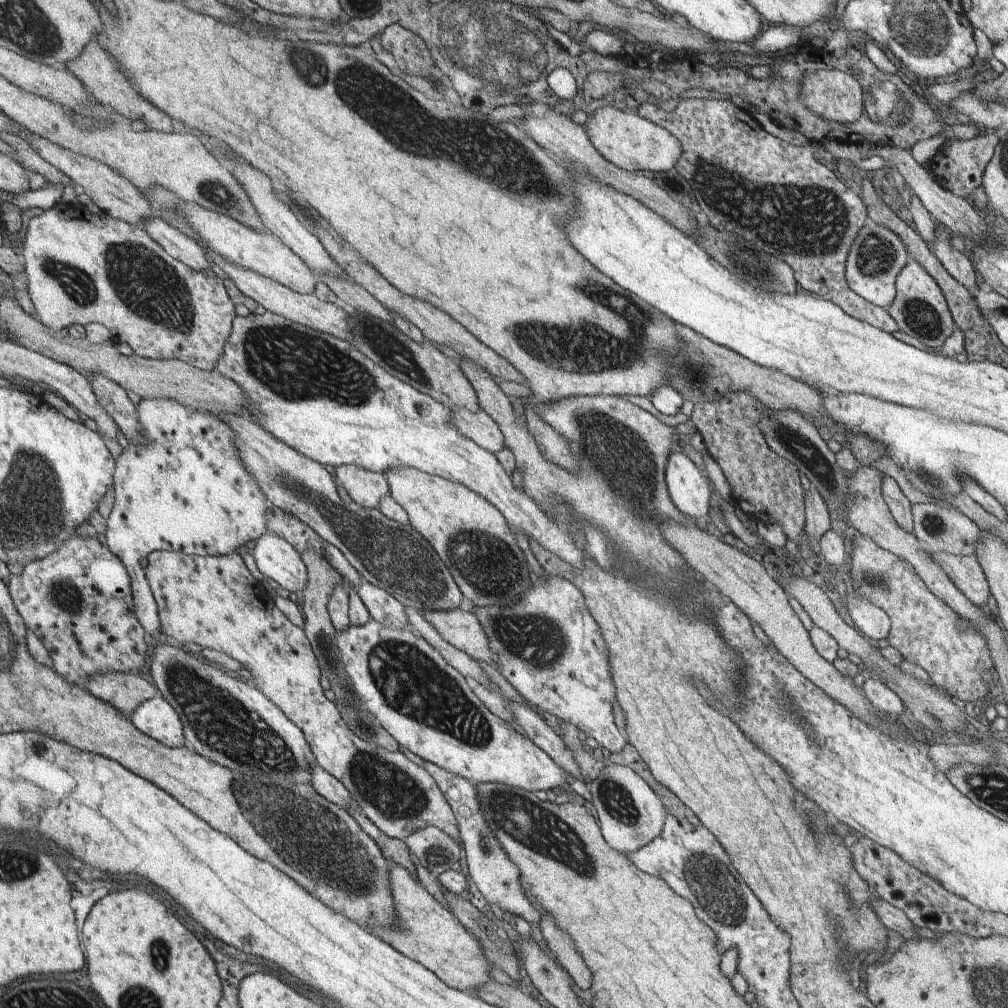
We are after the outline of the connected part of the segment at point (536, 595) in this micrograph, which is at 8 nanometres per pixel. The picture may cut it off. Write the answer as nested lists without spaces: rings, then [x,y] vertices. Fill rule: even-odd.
[[[560,576],[536,578],[534,580],[534,588],[530,588],[530,596],[526,595],[526,598],[520,604],[510,605],[508,608],[504,608],[504,606],[480,608],[480,606],[474,605],[472,606],[472,613],[476,614],[478,620],[481,621],[482,628],[485,629],[491,641],[493,652],[498,656],[498,662],[495,667],[528,704],[534,708],[536,707],[542,714],[546,714],[551,721],[555,719],[555,721],[566,720],[566,722],[572,722],[576,728],[583,730],[588,737],[595,739],[610,754],[620,753],[620,750],[624,748],[626,740],[620,734],[618,726],[614,724],[614,714],[612,714],[612,708],[614,708],[614,702],[616,702],[617,698],[617,692],[614,692],[614,690],[616,690],[617,686],[613,682],[612,666],[609,662],[609,648],[604,638],[602,638],[601,626],[597,624],[593,616],[590,616],[589,610],[584,606],[584,597],[581,594],[580,588],[576,588],[572,580],[569,581],[567,578],[560,578]]]

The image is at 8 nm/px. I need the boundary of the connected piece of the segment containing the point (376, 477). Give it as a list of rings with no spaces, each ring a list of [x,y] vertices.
[[[338,466],[334,470],[338,486],[344,488],[352,501],[363,508],[376,509],[384,496],[389,496],[389,486],[385,474],[372,472],[360,466]]]

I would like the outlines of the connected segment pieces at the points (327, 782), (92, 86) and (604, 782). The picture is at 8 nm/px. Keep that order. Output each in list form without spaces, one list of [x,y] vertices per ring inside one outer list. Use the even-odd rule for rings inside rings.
[[[310,762],[310,772],[313,773],[310,784],[322,797],[344,809],[348,806],[356,807],[355,800],[350,796],[350,792],[346,790],[346,786],[328,774],[324,768]]]
[[[91,41],[77,60],[70,60],[70,63],[65,66],[70,73],[84,82],[90,95],[114,113],[119,113],[128,120],[140,120],[146,125],[147,129],[166,133],[172,132],[172,120],[162,110],[155,108],[146,98],[139,95],[134,86],[128,82],[126,74],[118,68],[114,58],[110,58],[110,54],[106,50],[102,50],[96,41]]]
[[[608,763],[606,770],[602,770],[587,788],[593,795],[590,806],[596,809],[605,840],[614,849],[632,853],[646,847],[661,834],[667,812],[652,788],[628,766]]]

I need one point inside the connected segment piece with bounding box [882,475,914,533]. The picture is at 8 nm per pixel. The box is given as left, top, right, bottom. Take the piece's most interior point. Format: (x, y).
(900, 507)

